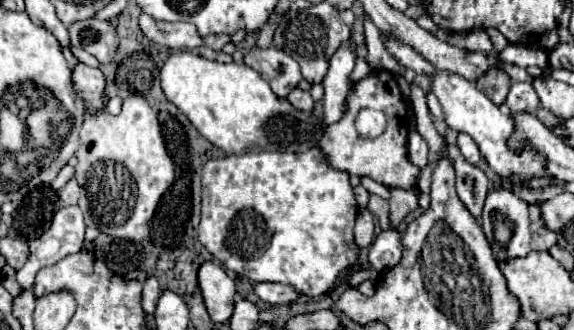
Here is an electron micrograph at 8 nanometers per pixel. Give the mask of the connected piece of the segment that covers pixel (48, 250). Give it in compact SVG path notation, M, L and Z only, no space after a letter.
M78 206L60 208L52 218L50 230L46 230L40 238L28 244L30 256L16 274L18 284L26 290L32 290L34 276L40 268L48 264L56 264L68 254L80 252L84 248L84 230L86 226Z

